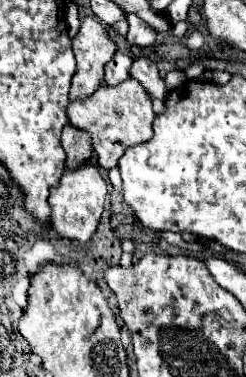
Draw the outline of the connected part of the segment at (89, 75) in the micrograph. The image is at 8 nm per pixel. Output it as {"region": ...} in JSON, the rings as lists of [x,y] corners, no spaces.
{"region":[[[86,16],[82,20],[72,46],[78,68],[72,78],[70,100],[82,100],[98,90],[104,80],[104,66],[114,58],[118,48],[108,30],[94,16]]]}

